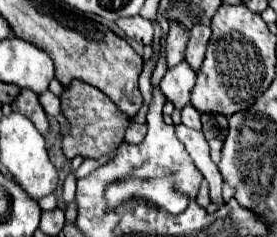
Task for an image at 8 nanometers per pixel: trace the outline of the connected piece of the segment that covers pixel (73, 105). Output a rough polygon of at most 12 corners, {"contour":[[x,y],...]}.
{"contour":[[81,80],[63,92],[67,158],[97,160],[123,142],[129,118]]}

